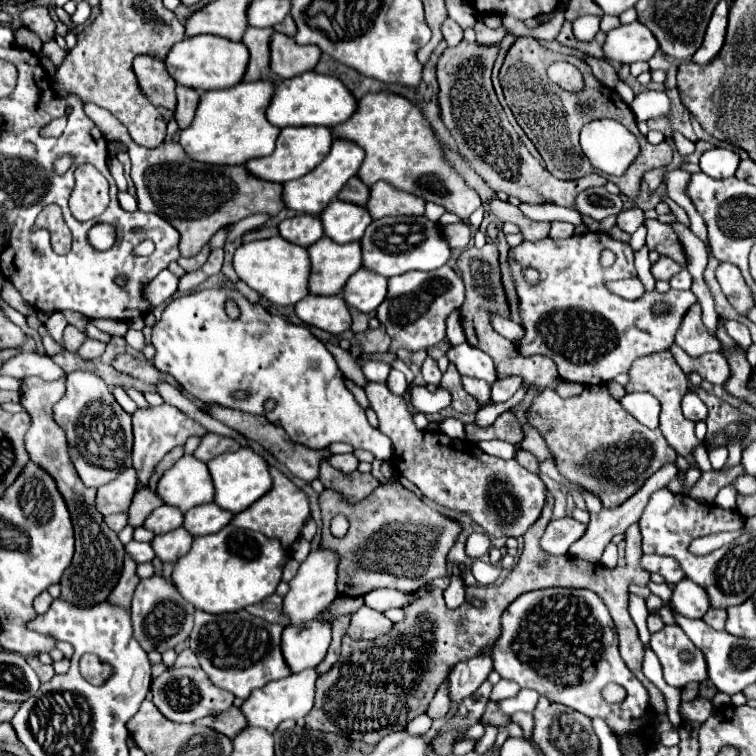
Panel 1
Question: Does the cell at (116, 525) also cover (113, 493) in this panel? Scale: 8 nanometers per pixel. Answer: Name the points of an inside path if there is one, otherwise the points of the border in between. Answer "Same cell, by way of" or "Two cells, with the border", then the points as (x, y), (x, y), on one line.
Two cells, with the border (104, 517), (128, 511)

